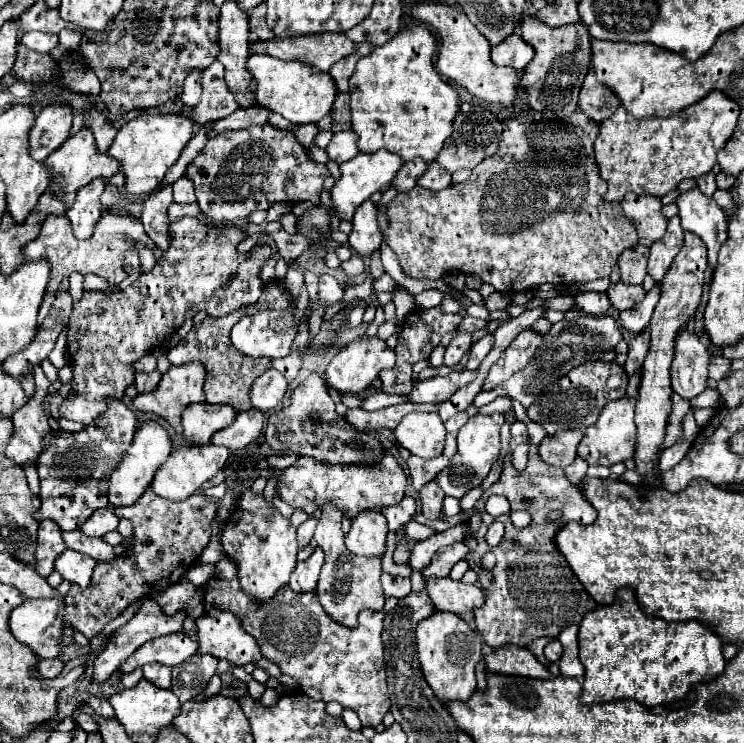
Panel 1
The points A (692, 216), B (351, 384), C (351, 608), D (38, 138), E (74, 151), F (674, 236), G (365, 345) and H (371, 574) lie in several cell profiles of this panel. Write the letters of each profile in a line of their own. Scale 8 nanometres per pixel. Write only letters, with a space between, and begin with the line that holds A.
A
B G
C H
D
E
F

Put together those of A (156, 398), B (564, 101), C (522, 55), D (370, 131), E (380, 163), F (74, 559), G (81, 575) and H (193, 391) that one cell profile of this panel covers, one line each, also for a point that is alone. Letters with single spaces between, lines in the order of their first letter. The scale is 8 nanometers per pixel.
A H
B
C
D
E
F G

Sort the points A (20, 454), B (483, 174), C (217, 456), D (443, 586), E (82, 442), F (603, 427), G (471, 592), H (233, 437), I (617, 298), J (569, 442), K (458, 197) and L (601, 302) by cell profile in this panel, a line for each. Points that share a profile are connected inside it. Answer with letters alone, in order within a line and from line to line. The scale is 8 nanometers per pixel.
A
B K
C
D G
E
F
H
I
J
L

